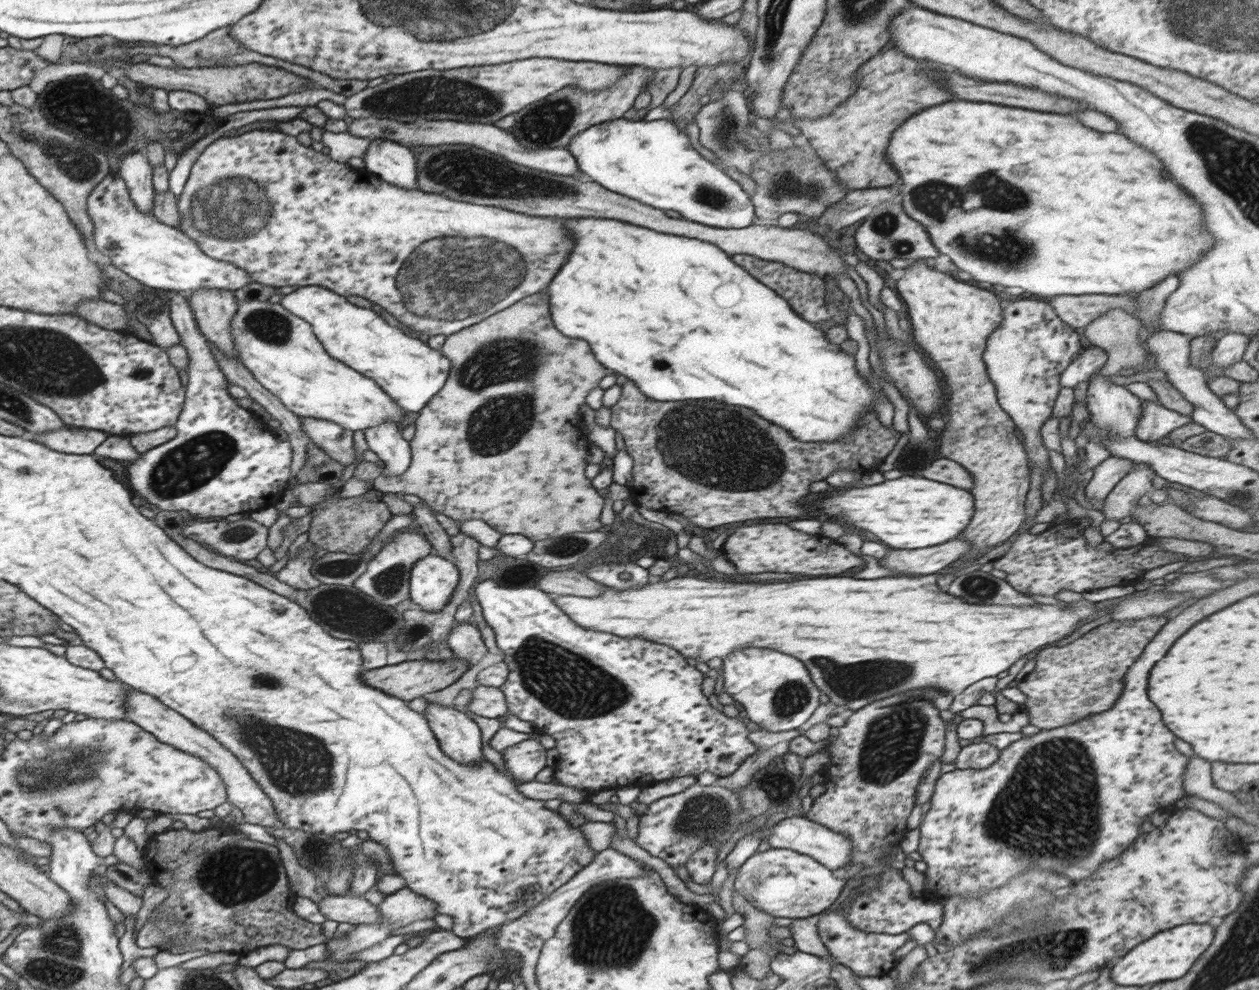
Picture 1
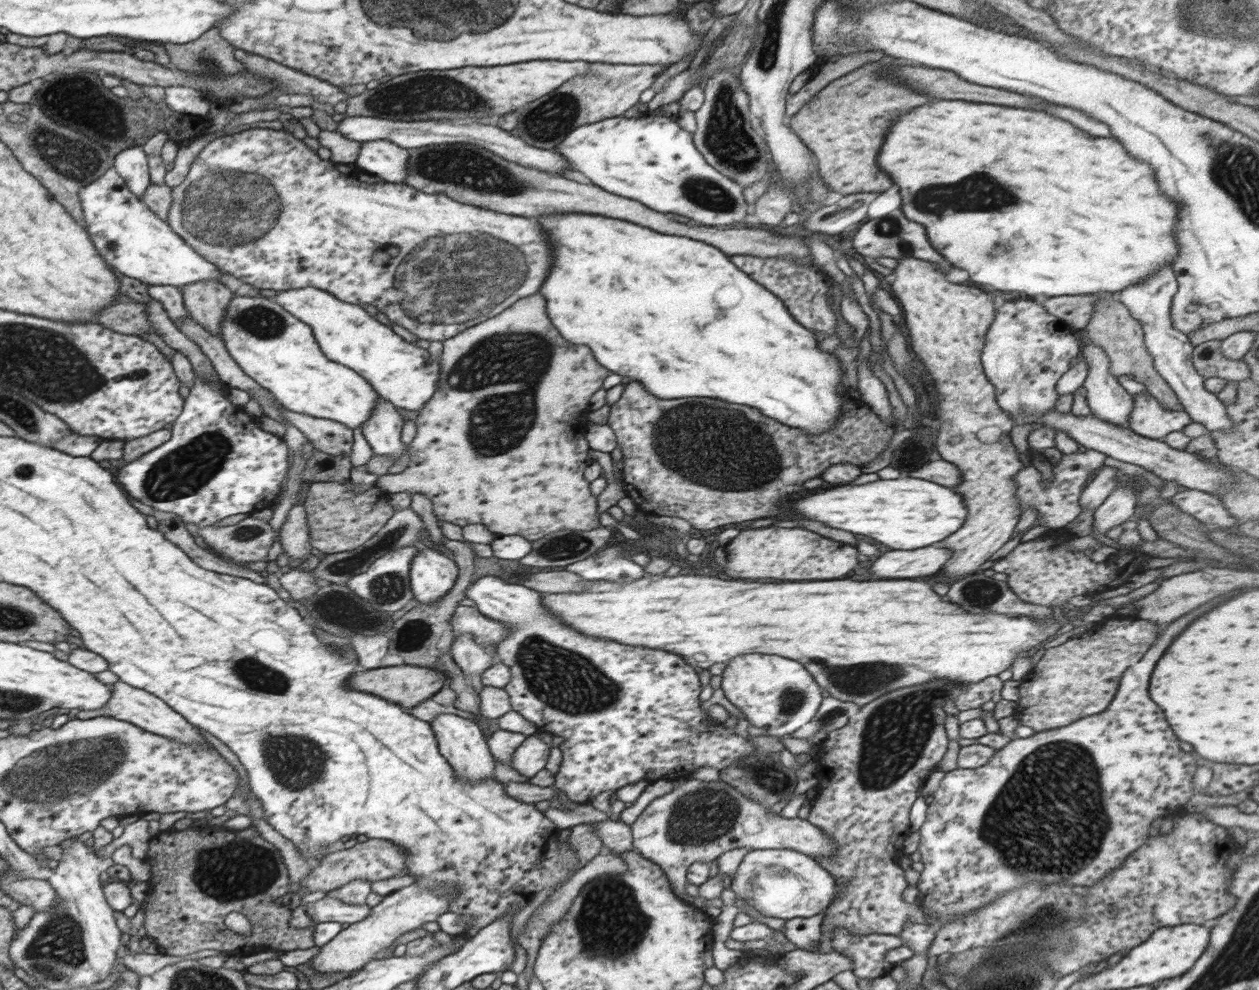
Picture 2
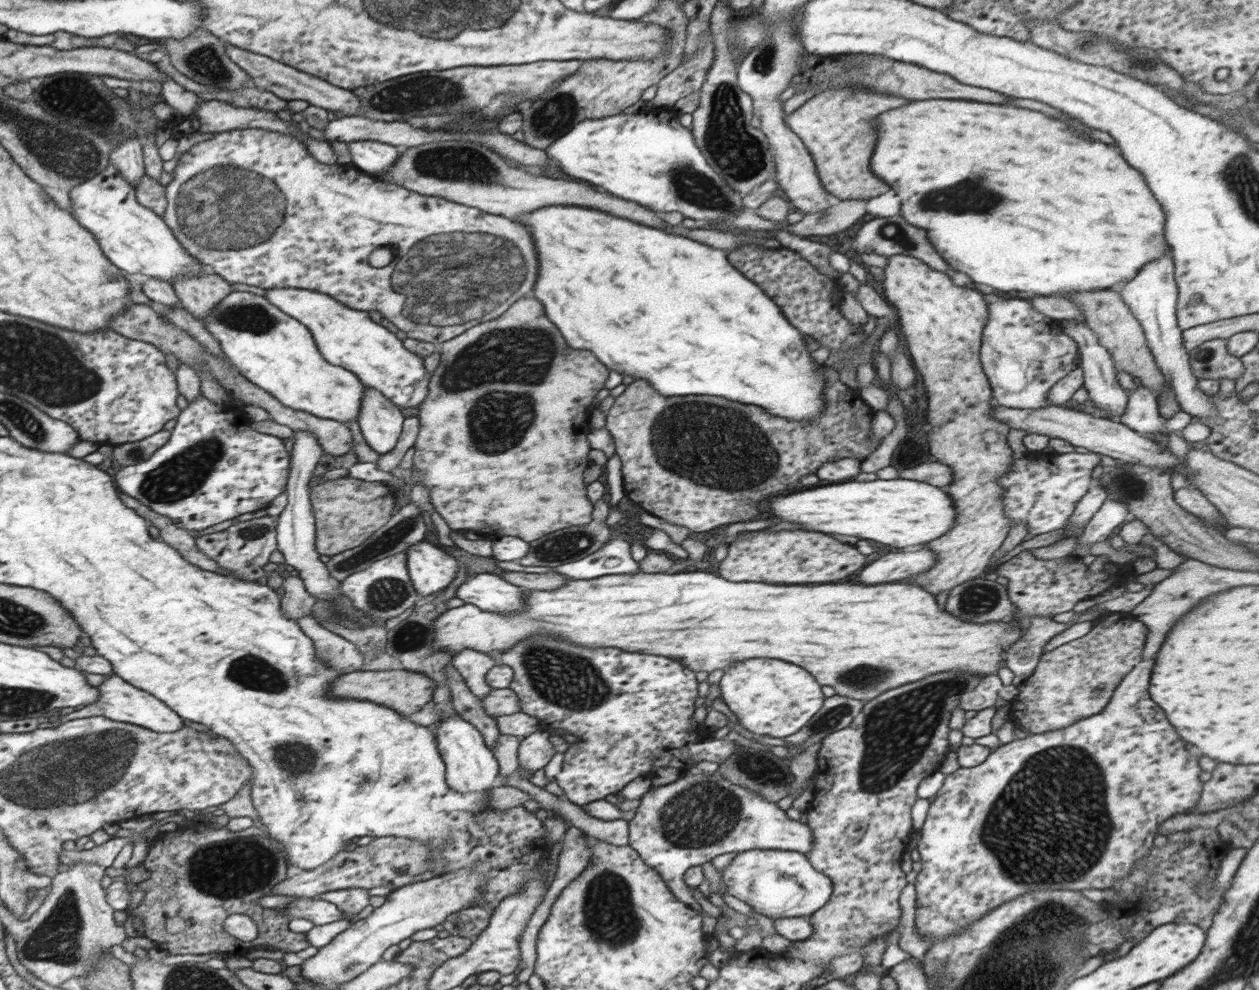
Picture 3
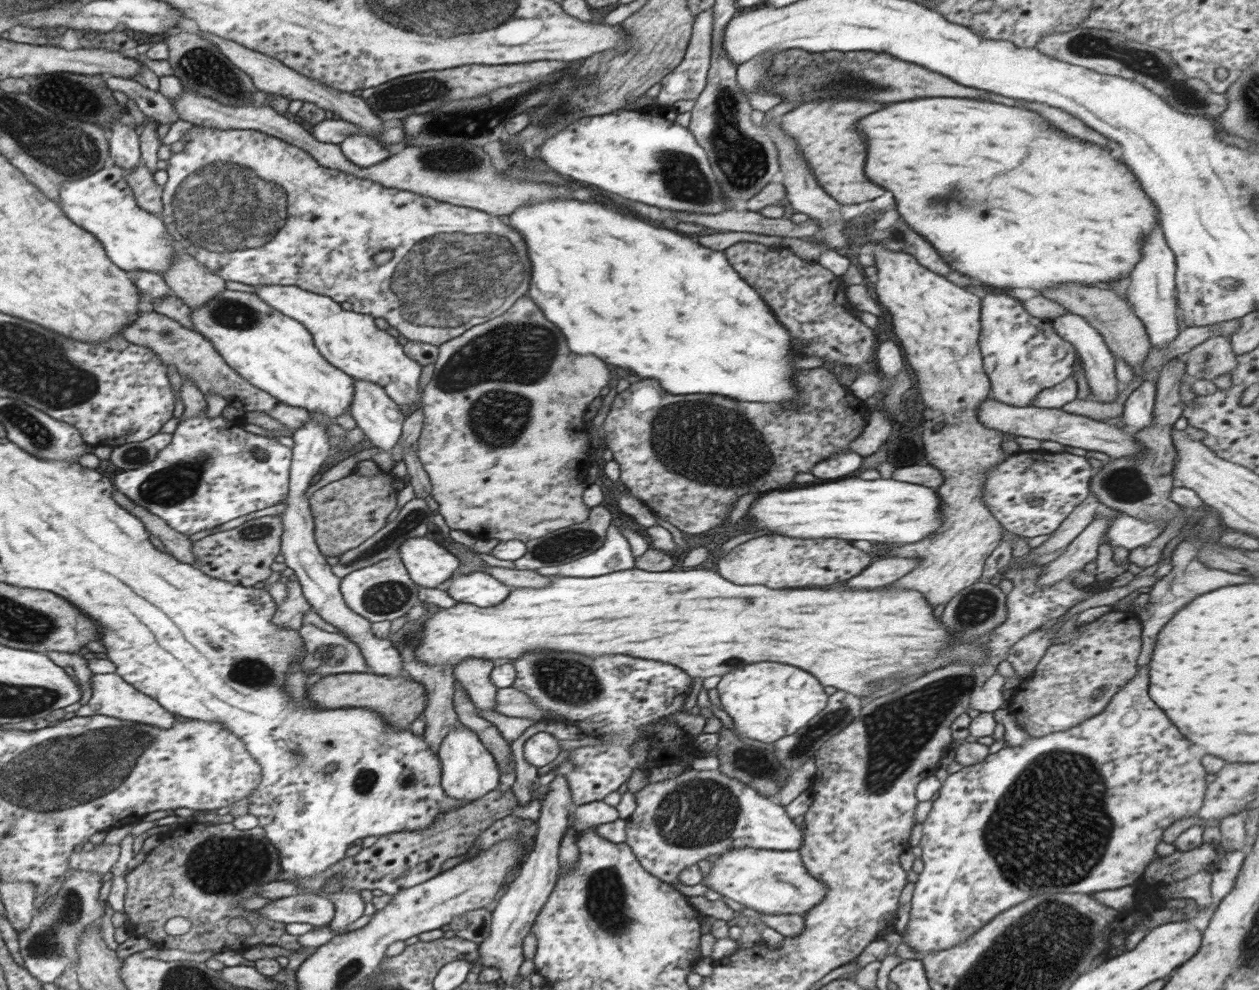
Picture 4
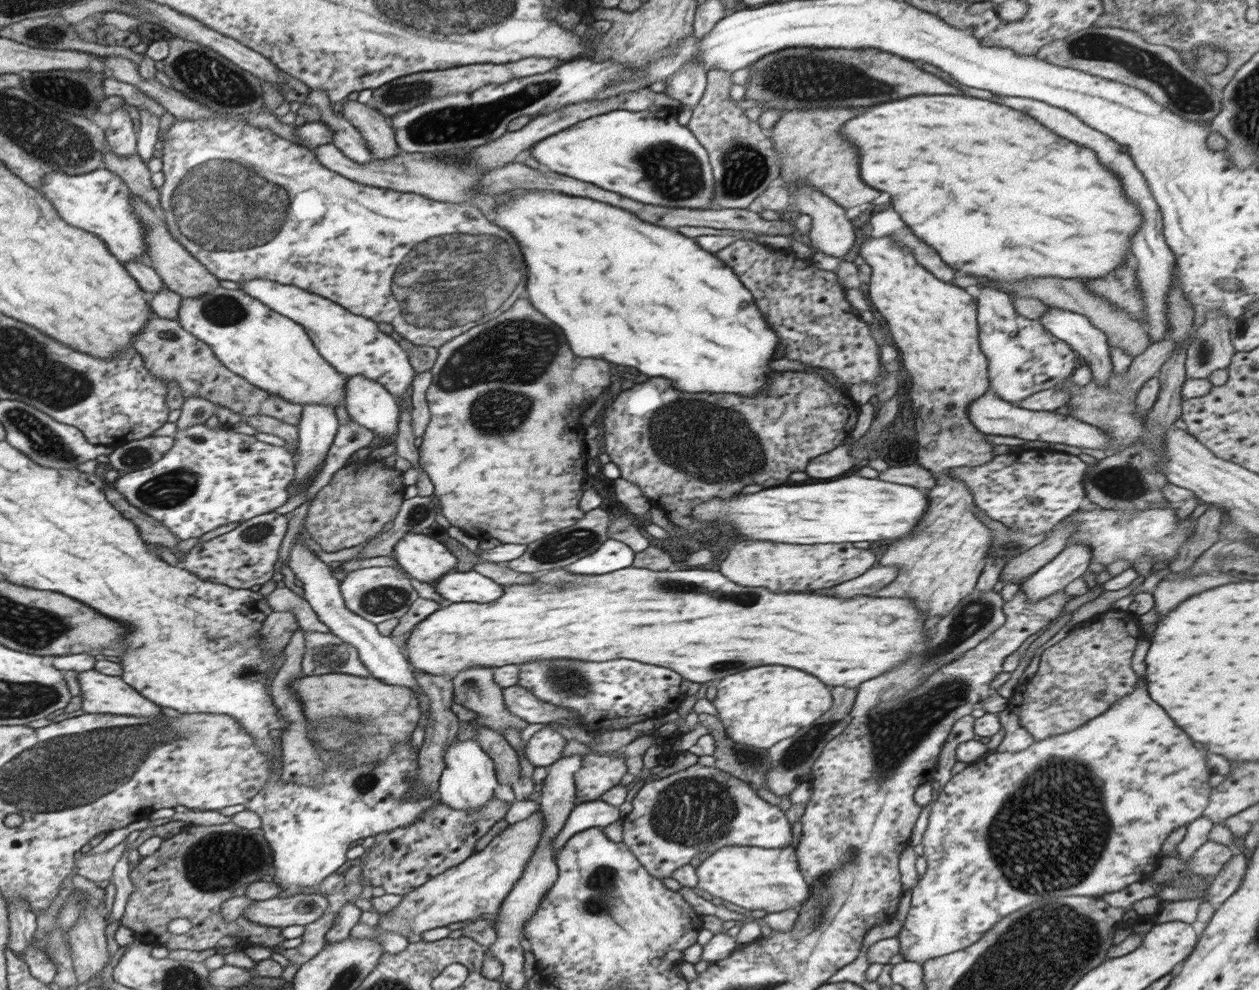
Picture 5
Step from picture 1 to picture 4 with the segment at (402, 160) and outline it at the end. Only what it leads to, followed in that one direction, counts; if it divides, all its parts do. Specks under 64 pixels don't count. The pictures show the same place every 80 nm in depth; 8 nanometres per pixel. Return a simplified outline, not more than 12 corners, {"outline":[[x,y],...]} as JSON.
{"outline":[[348,135],[339,145],[362,168],[390,156],[387,145],[368,135]]}

